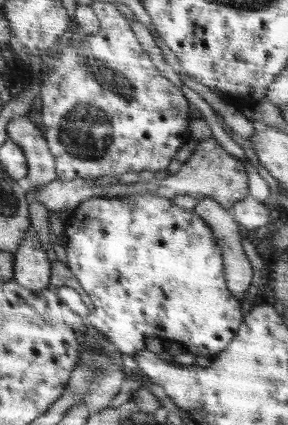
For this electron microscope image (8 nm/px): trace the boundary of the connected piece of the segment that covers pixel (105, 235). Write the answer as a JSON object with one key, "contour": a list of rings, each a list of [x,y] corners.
{"contour":[[[146,193],[135,194],[134,196],[120,197],[92,197],[82,201],[78,207],[69,211],[68,217],[64,220],[64,231],[62,235],[66,238],[66,252],[68,264],[67,267],[74,273],[74,276],[81,284],[80,291],[85,295],[89,305],[90,312],[85,320],[92,326],[96,326],[102,334],[108,335],[108,339],[124,354],[134,356],[145,349],[144,340],[146,337],[160,338],[162,340],[175,340],[182,343],[188,352],[195,356],[206,356],[214,358],[218,352],[222,352],[231,344],[230,340],[237,336],[238,329],[241,326],[242,308],[240,308],[240,299],[236,297],[224,282],[222,274],[222,255],[218,239],[210,236],[210,226],[205,222],[196,211],[188,211],[171,203],[171,199],[162,198],[161,195]]]}

